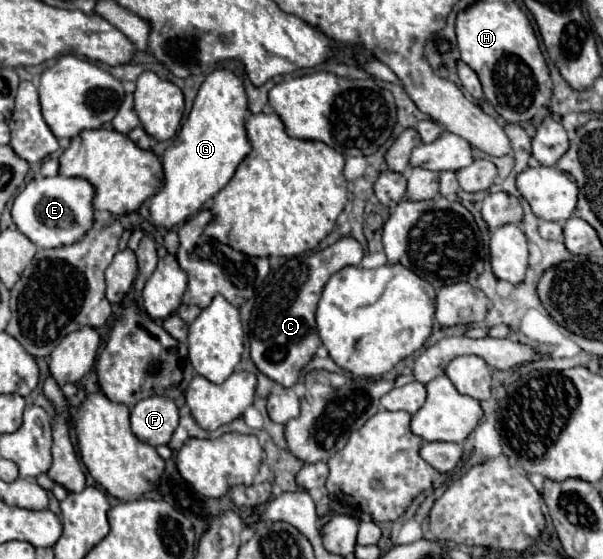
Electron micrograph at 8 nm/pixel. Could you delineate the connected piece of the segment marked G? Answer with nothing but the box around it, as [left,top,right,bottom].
[149,68,251,228]

